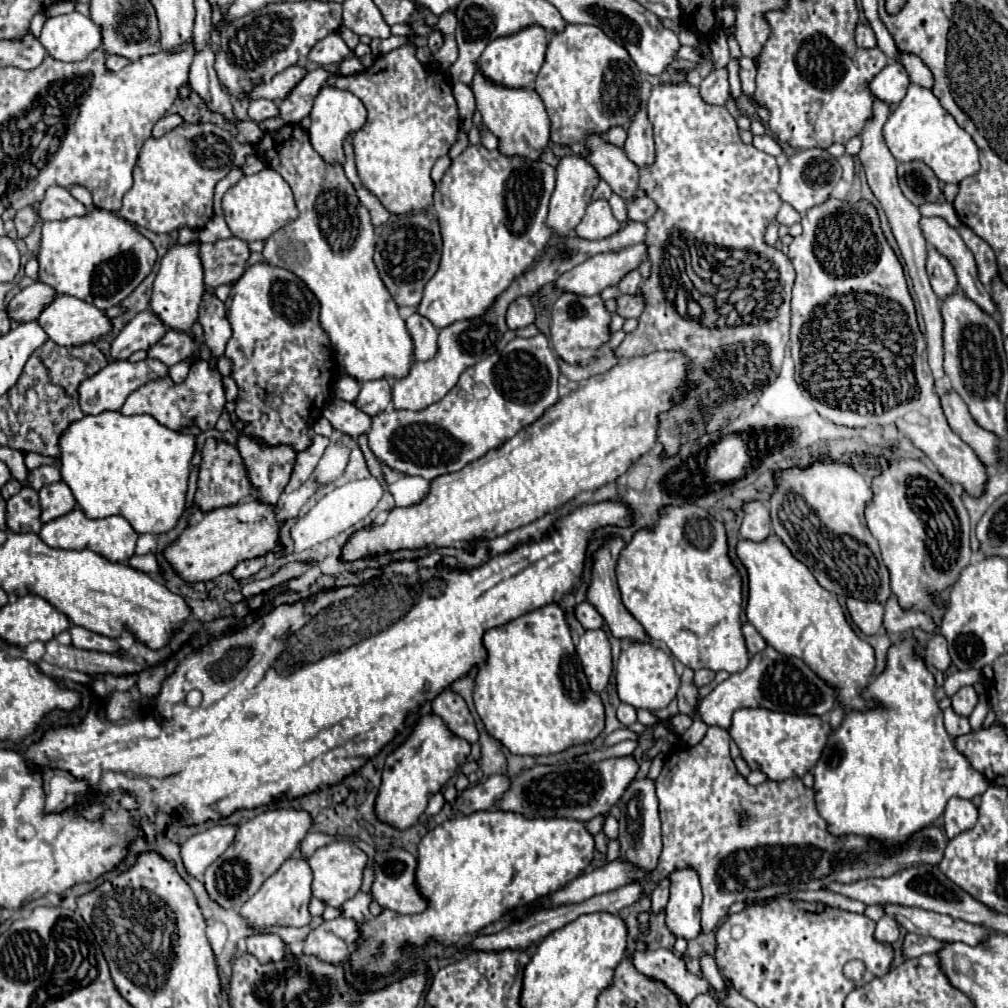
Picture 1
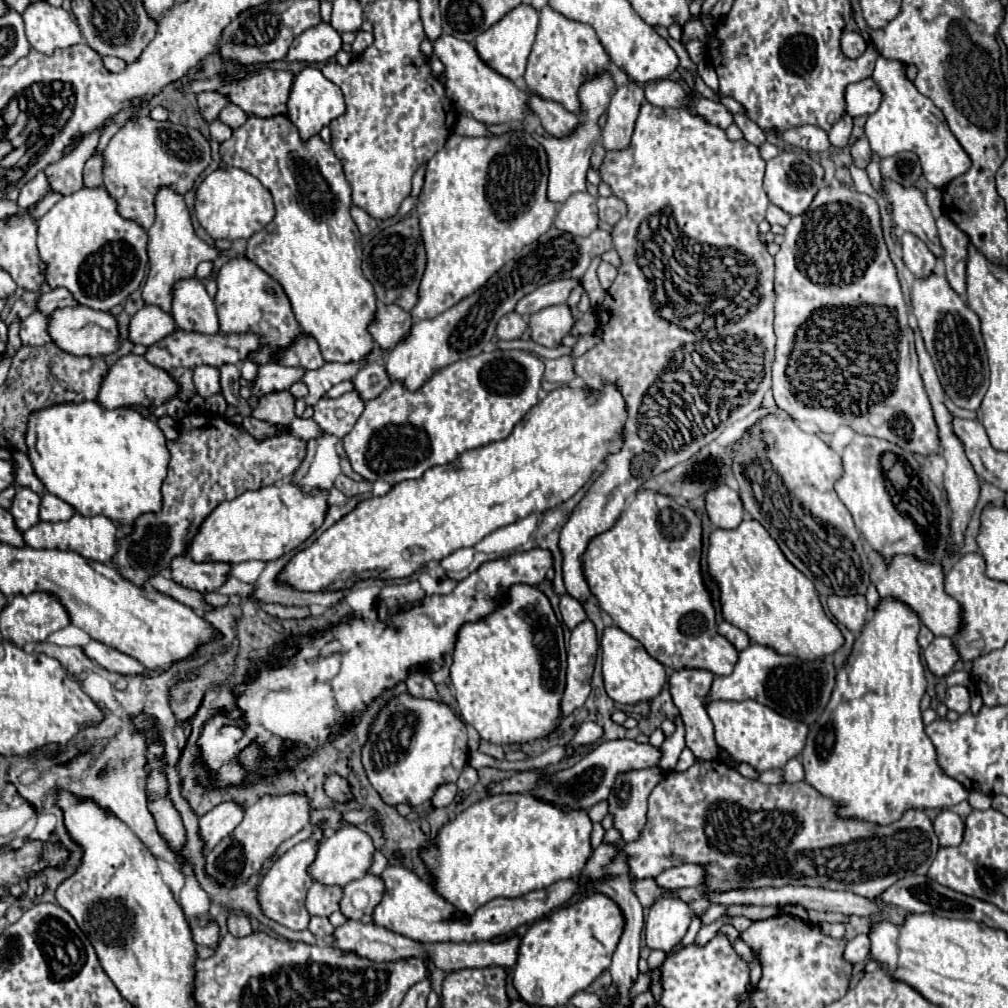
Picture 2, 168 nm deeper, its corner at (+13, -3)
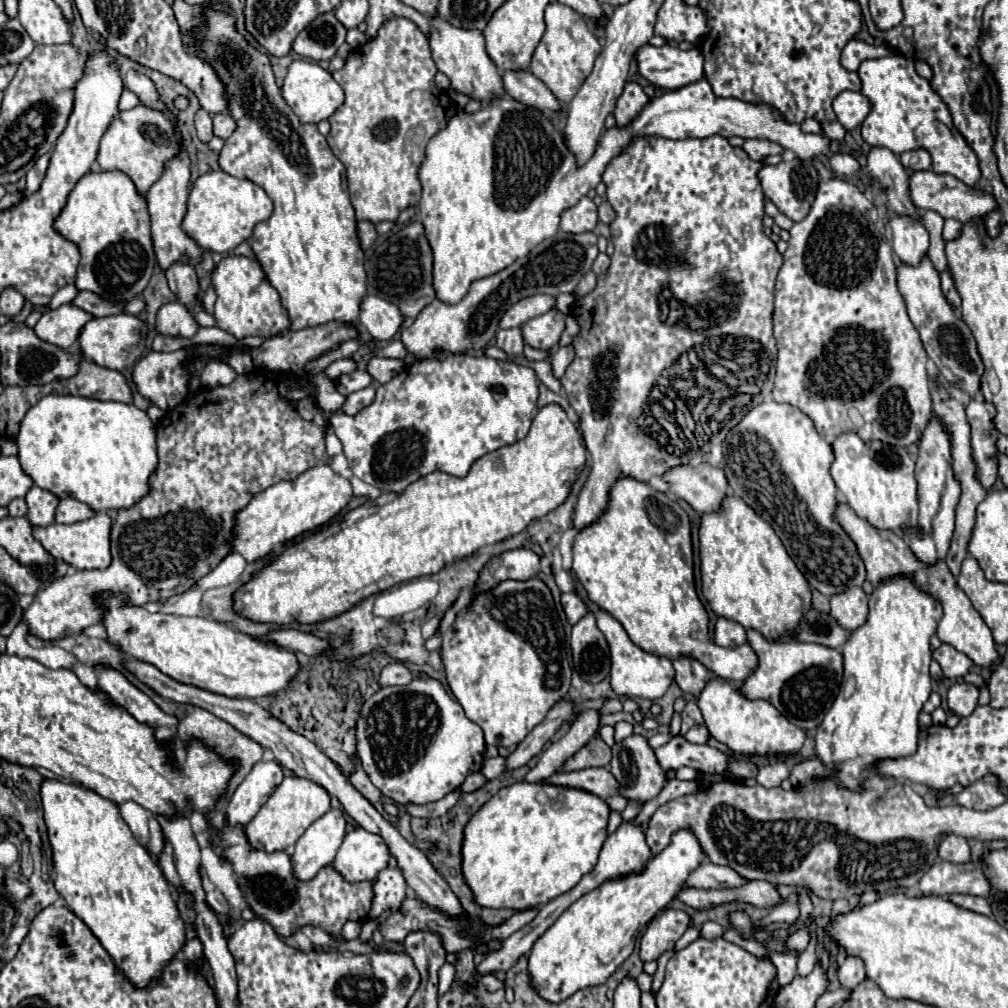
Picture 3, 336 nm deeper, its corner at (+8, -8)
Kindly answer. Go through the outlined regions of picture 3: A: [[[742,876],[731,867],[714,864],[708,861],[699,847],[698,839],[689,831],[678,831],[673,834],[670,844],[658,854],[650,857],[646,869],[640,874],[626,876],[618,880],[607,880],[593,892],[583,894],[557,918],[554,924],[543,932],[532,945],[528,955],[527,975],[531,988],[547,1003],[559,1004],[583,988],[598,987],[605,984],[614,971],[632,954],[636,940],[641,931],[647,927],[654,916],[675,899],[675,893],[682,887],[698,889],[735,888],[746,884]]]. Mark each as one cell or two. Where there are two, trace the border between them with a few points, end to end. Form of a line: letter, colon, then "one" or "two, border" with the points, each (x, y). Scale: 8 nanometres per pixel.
A: two, border (706, 859), (686, 877), (685, 886)

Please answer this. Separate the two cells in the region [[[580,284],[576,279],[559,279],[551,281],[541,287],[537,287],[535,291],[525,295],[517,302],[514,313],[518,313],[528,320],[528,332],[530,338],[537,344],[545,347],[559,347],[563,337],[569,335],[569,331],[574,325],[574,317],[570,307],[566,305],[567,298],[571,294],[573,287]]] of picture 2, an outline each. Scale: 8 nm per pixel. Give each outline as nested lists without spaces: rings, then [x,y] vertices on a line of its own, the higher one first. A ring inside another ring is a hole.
[[[559,279],[537,287],[535,291],[525,295],[517,302],[514,313],[528,317],[532,313],[545,309],[545,307],[566,303],[571,290],[578,284],[580,284],[580,281],[576,279]]]
[[[566,303],[545,307],[527,317],[530,338],[545,347],[559,347],[563,337],[569,335],[574,317]]]

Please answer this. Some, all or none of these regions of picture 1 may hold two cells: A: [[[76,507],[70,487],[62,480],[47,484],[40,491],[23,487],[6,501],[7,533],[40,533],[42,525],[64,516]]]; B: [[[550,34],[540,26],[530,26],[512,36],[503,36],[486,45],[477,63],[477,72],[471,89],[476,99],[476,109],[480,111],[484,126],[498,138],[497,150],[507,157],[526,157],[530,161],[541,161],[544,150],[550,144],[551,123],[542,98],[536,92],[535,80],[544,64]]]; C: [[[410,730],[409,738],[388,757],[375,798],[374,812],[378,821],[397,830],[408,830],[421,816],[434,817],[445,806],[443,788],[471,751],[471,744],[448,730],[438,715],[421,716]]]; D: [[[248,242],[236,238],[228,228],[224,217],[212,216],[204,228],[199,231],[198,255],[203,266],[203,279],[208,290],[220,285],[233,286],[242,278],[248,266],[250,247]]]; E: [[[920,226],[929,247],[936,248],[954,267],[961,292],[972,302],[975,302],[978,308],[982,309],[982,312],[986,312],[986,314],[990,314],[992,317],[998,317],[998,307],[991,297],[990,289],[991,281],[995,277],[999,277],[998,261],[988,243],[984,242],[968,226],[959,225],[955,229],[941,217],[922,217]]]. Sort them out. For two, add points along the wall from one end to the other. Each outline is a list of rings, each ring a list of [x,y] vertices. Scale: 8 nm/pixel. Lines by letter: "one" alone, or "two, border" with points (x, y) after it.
A: two, border (38, 491), (37, 496), (40, 509), (38, 519), (42, 524)
B: two, border (477, 71), (497, 85), (514, 88), (533, 88)
C: two, border (442, 791), (434, 793), (427, 800), (424, 813)
D: two, border (233, 235), (214, 241), (199, 242)
E: two, border (957, 229), (957, 234), (975, 260), (979, 280), (989, 288)

